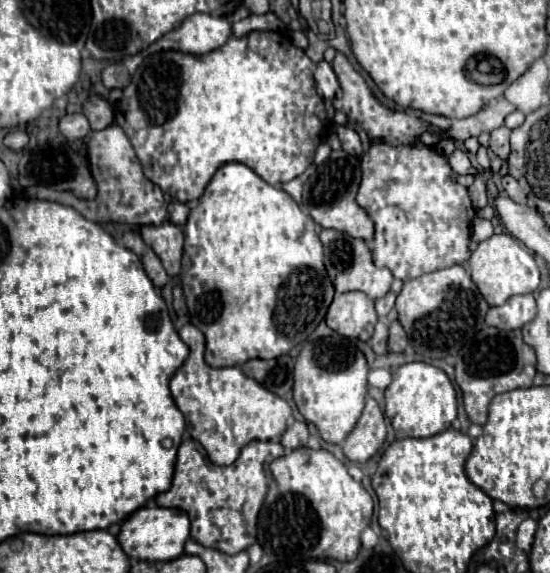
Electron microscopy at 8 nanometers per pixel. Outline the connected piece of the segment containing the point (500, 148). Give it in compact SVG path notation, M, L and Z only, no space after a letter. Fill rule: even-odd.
M499 127L499 129L491 131L491 145L489 145L489 149L503 161L509 157L509 135L511 135L509 127Z

